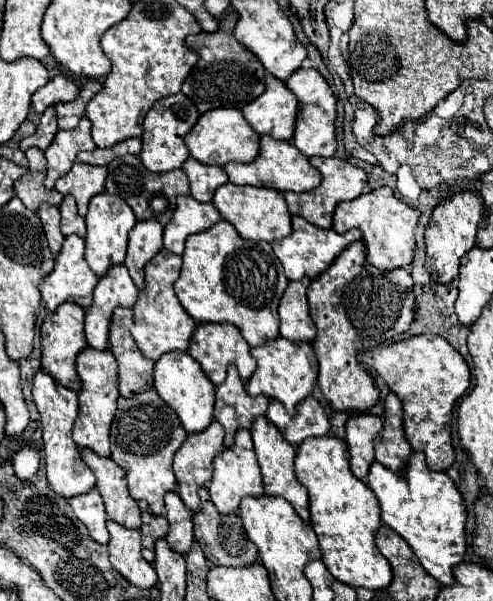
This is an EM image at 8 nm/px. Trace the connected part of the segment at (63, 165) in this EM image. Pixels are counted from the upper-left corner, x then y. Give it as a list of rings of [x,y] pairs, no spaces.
[[[82,117],[76,129],[58,131],[52,145],[44,151],[48,159],[48,175],[46,175],[46,189],[54,189],[58,177],[62,177],[74,163],[78,151],[94,151],[96,145],[90,137],[90,121]]]

